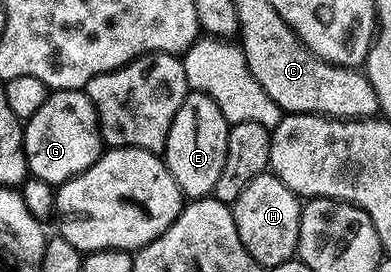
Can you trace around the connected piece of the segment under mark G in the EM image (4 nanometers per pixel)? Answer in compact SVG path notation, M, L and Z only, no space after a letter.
M52 90L47 96L45 105L33 113L33 117L26 120L23 128L23 152L27 158L27 170L36 179L44 179L46 183L58 185L66 179L79 175L89 165L93 165L103 154L105 144L99 135L99 119L95 115L95 107L87 96L86 90L57 91Z

